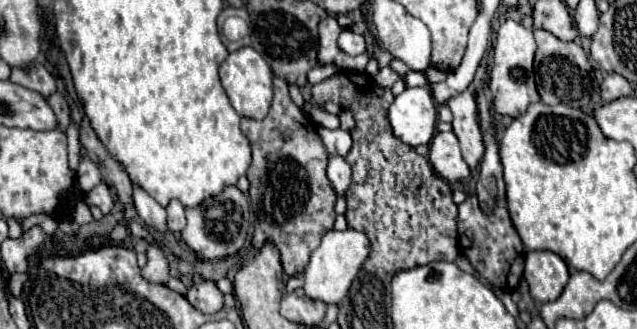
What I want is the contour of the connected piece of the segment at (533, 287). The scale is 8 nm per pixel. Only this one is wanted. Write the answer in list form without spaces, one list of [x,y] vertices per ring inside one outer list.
[[[527,252],[525,258],[525,280],[529,294],[537,304],[553,302],[563,292],[569,280],[569,270],[563,258],[555,252]]]

